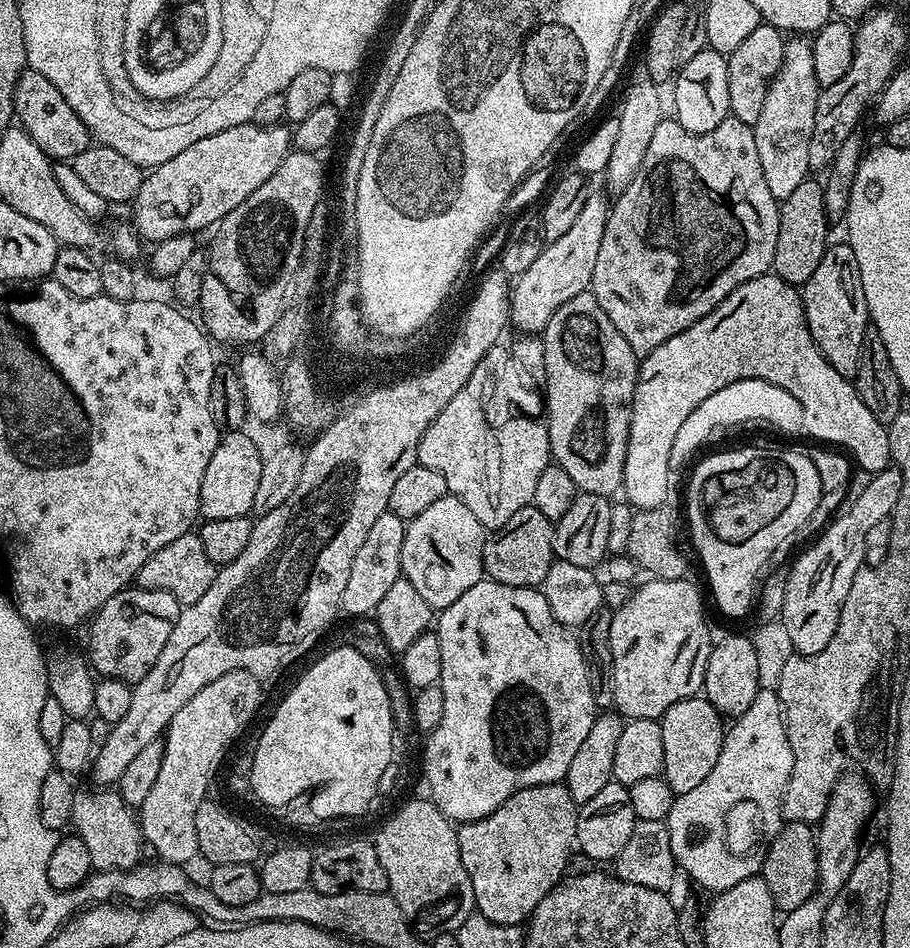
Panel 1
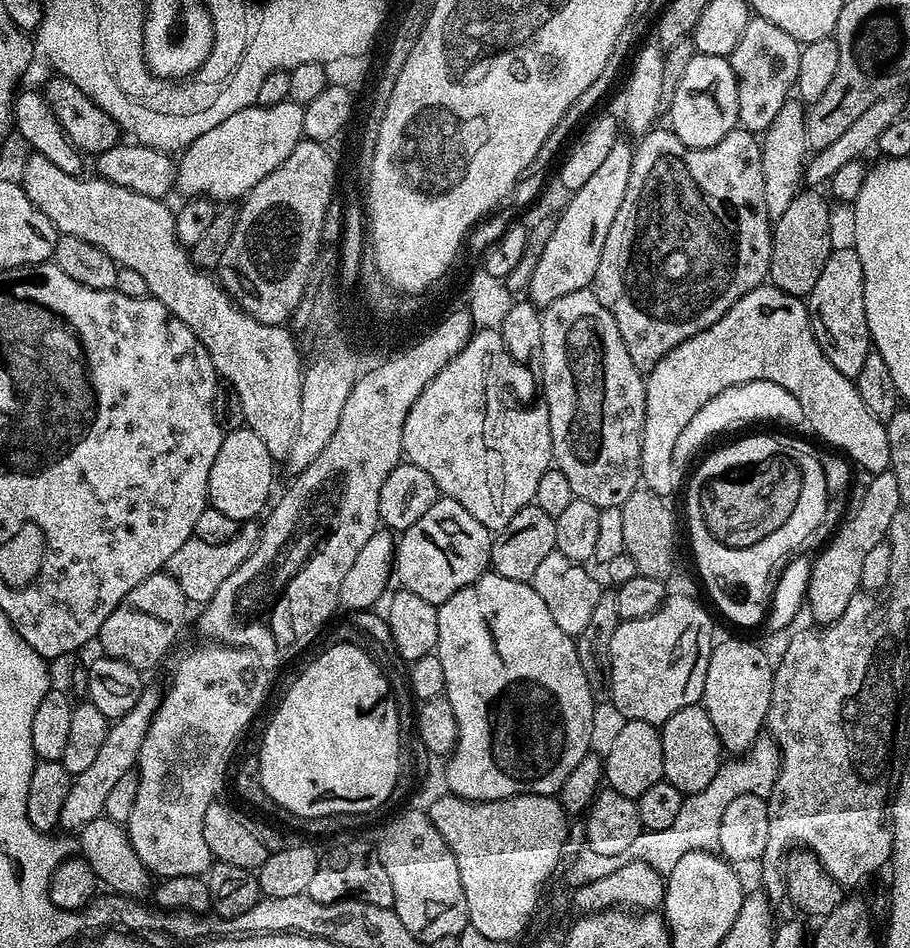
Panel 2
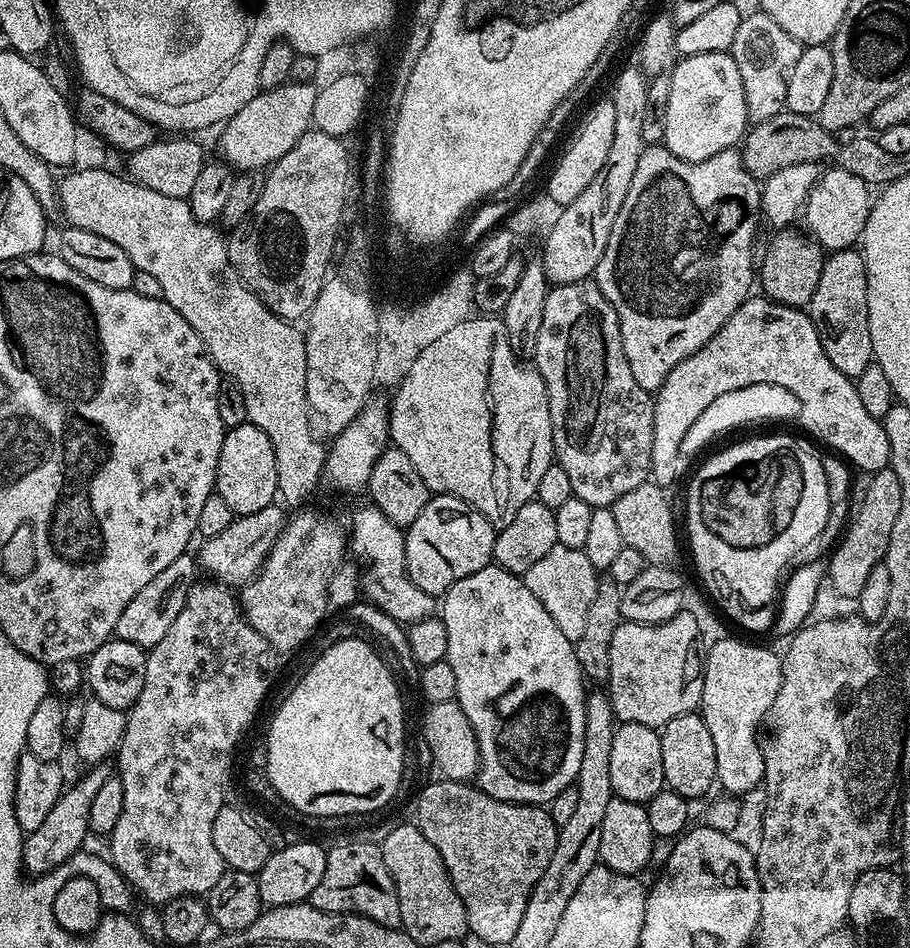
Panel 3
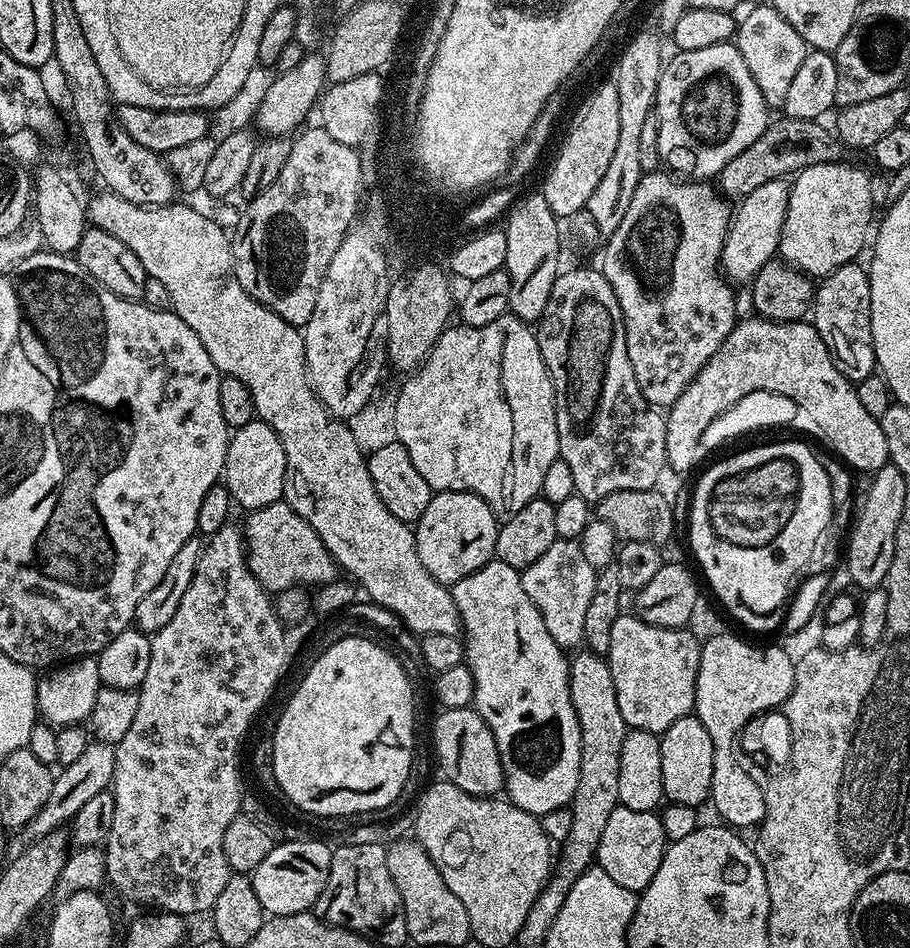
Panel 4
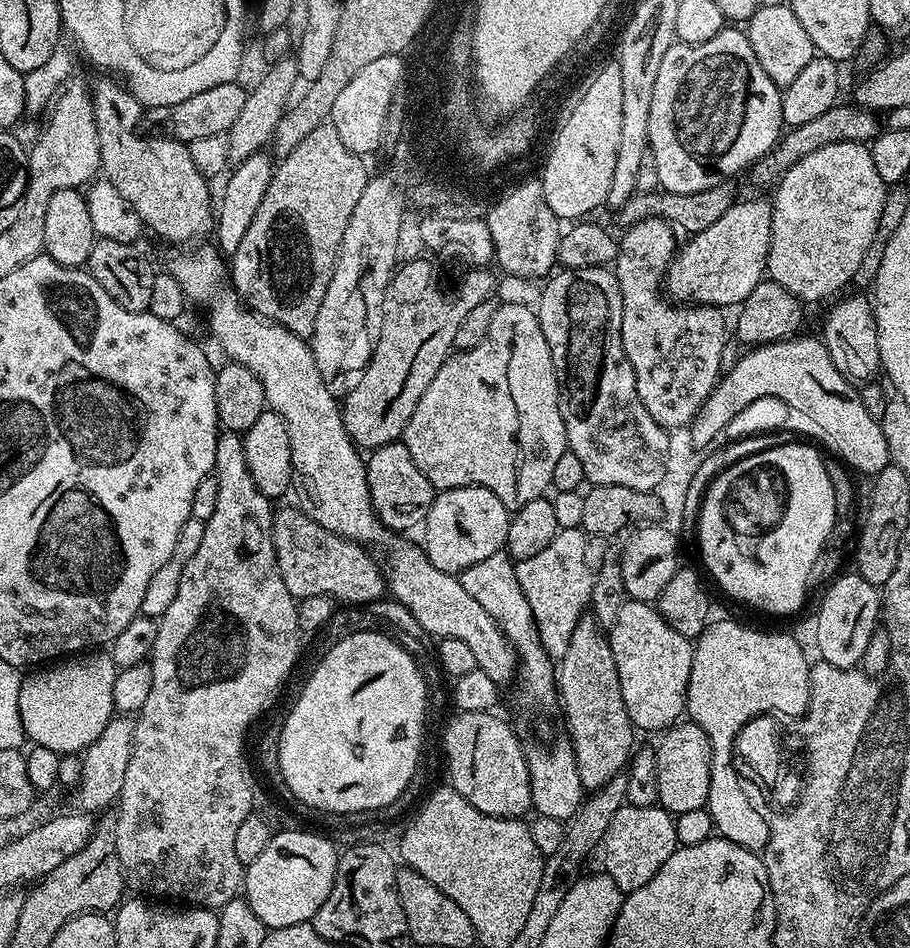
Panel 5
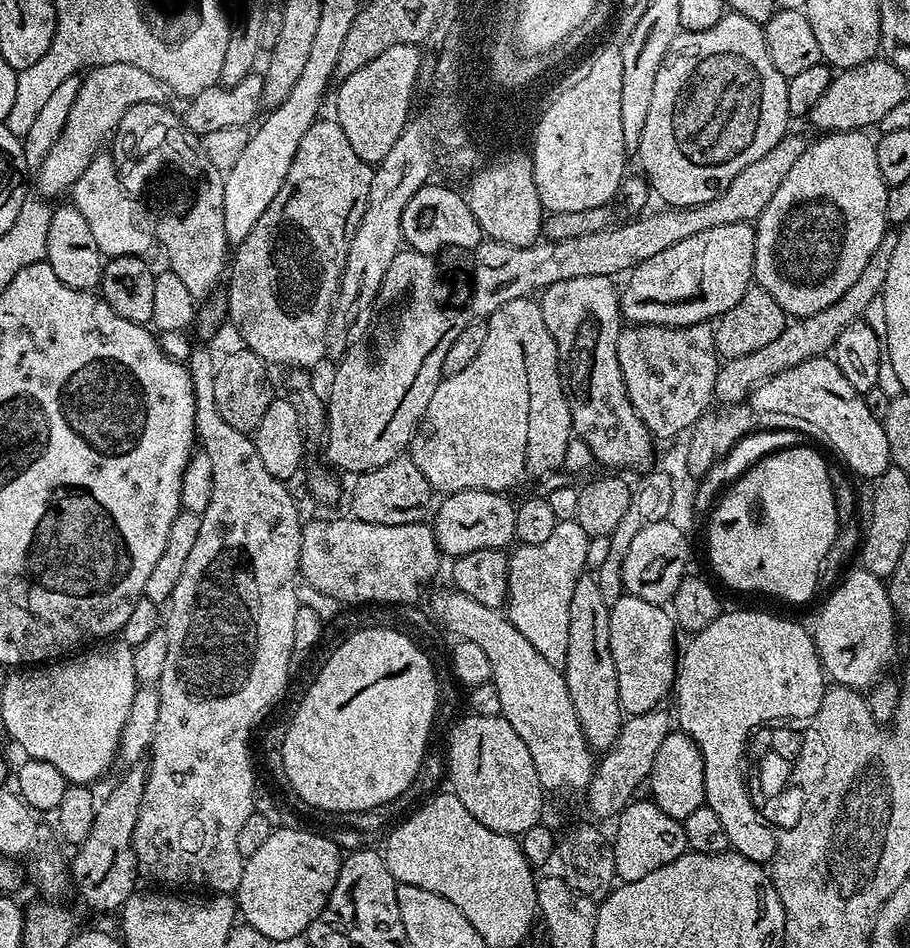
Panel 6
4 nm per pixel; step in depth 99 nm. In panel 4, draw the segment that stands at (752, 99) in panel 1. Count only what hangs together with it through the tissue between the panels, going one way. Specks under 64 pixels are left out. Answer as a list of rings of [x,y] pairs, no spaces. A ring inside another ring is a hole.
[[[764,2],[757,8],[750,9],[744,17],[739,17],[734,43],[742,54],[742,59],[746,61],[750,74],[754,74],[754,82],[758,82],[758,90],[762,90],[762,98],[768,103],[769,109],[779,109],[786,102],[786,93],[794,74],[802,67],[802,58],[806,58],[810,51],[802,34],[798,34],[798,30],[794,30],[794,26],[790,26],[790,22],[786,22],[786,18],[782,18],[782,14],[778,14],[778,10],[773,8],[771,3]]]

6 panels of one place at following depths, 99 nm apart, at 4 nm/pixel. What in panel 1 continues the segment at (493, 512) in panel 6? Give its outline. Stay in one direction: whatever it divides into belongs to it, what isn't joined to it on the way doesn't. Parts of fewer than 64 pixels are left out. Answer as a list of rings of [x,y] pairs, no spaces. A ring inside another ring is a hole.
[[[451,494],[443,496],[438,502],[434,502],[434,506],[429,506],[423,514],[418,514],[418,518],[407,521],[406,538],[402,542],[402,576],[403,579],[410,582],[410,586],[414,586],[414,590],[418,590],[418,594],[422,594],[422,598],[426,598],[428,605],[434,610],[443,610],[446,606],[450,606],[450,602],[454,602],[460,595],[466,594],[466,590],[470,590],[470,586],[474,586],[478,581],[485,579],[484,575],[484,542],[486,539],[486,529],[480,525],[478,518],[474,518],[474,514],[470,514],[470,509],[464,505],[457,496]]]

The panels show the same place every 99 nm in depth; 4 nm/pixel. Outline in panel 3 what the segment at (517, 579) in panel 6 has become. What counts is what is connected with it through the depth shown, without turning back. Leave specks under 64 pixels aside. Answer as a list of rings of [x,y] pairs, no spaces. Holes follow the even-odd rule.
[[[556,543],[554,550],[550,550],[530,570],[526,570],[522,577],[524,585],[546,606],[546,614],[554,618],[558,630],[566,634],[575,642],[586,631],[586,613],[590,611],[590,601],[596,593],[598,573],[594,566],[590,566],[590,558],[586,558],[584,549],[571,548]]]

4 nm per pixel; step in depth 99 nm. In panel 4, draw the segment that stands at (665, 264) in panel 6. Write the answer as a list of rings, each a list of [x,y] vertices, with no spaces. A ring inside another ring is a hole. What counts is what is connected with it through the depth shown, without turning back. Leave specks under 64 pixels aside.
[[[783,179],[771,180],[765,182],[762,186],[758,186],[758,190],[750,190],[750,194],[737,203],[740,204],[737,208],[735,205],[730,216],[728,233],[724,239],[724,249],[720,255],[720,267],[723,275],[729,281],[752,281],[758,274],[758,270],[762,270],[762,266],[766,266],[766,262],[770,262],[779,253],[780,235],[786,218],[786,206],[788,205],[788,190],[789,185]]]

